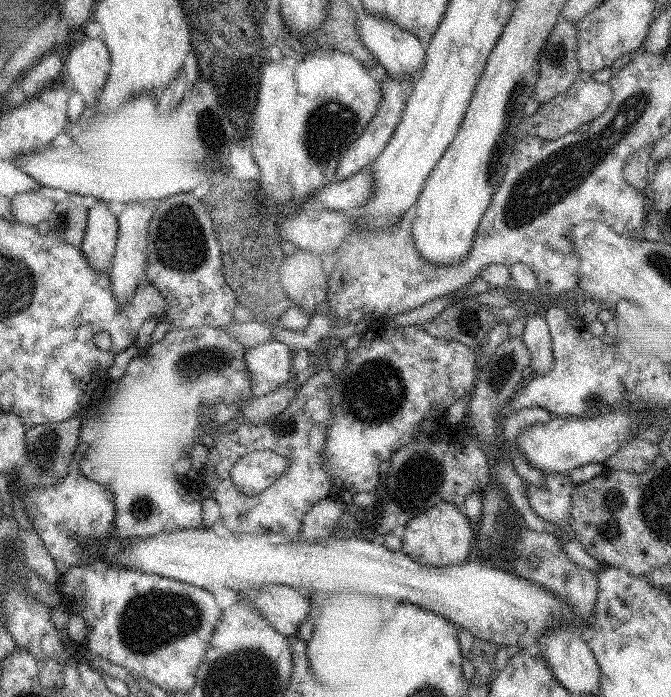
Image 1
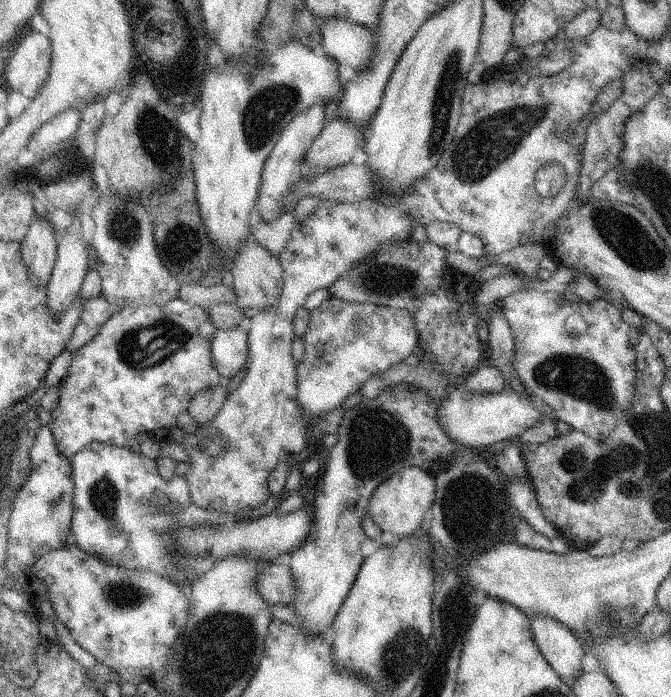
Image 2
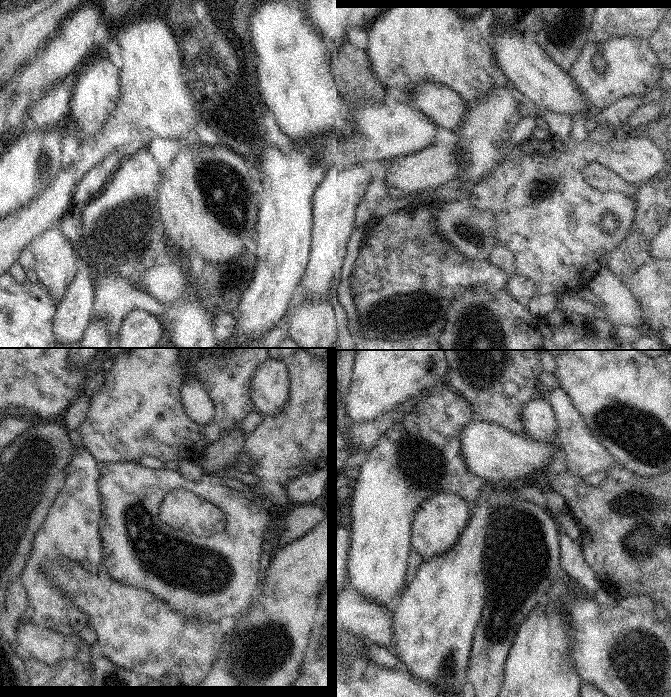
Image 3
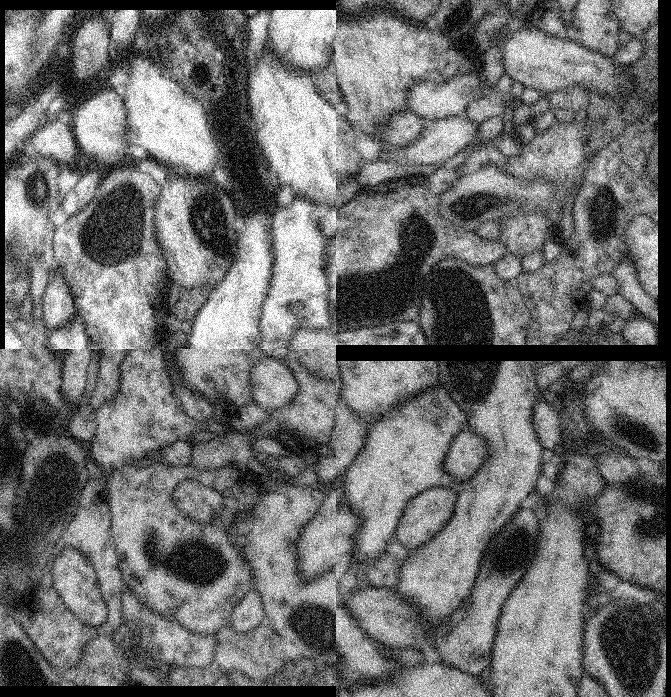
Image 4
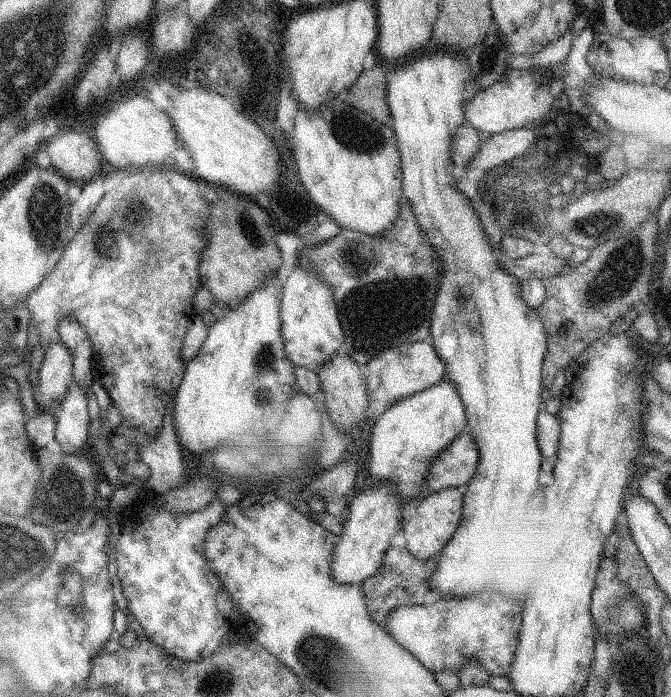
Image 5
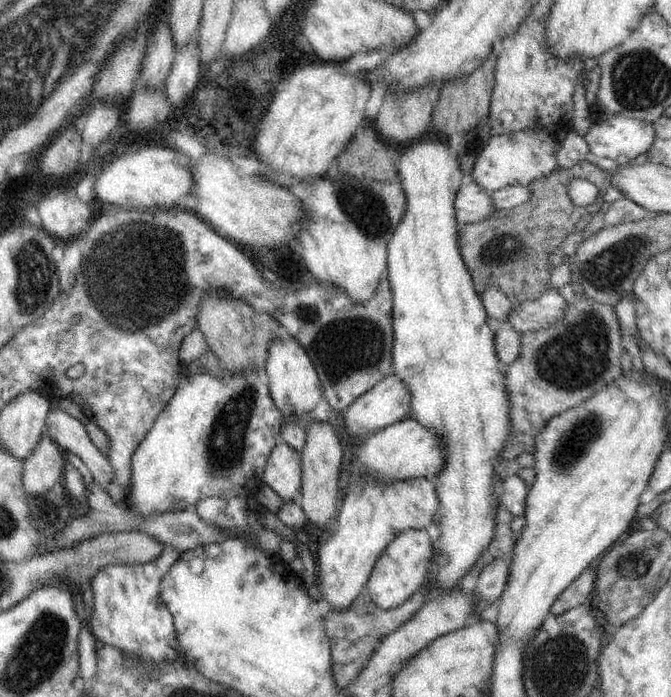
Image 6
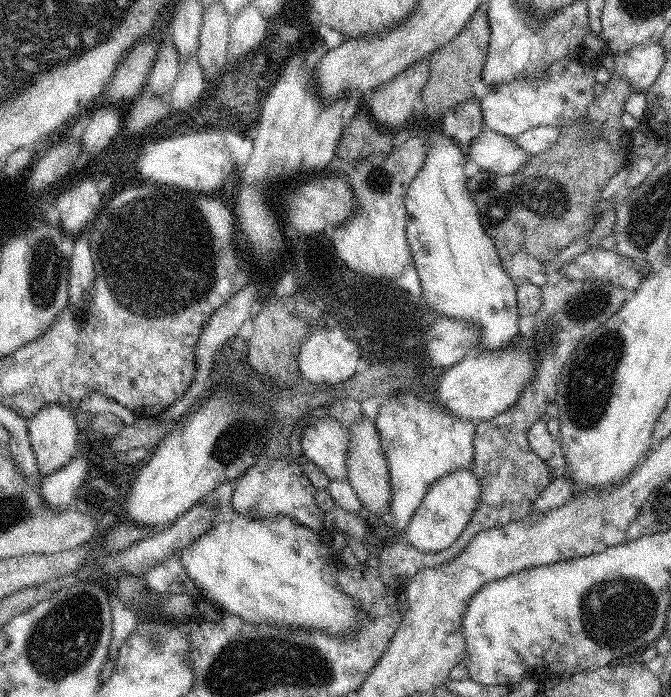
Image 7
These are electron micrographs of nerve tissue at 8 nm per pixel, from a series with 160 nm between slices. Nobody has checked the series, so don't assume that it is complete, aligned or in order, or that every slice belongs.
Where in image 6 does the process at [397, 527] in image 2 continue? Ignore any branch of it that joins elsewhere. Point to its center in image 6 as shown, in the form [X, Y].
[403, 567]

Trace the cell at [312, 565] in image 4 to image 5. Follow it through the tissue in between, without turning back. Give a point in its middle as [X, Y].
[374, 516]

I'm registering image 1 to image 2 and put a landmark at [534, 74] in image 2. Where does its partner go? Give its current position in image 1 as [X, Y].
[593, 115]

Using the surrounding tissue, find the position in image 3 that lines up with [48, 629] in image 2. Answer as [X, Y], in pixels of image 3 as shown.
[71, 638]

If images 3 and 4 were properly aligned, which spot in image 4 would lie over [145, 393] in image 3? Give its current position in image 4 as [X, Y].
[146, 383]

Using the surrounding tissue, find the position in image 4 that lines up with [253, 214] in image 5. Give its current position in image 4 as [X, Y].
[227, 221]

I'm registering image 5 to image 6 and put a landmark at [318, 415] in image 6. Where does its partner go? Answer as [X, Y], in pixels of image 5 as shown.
[348, 374]

